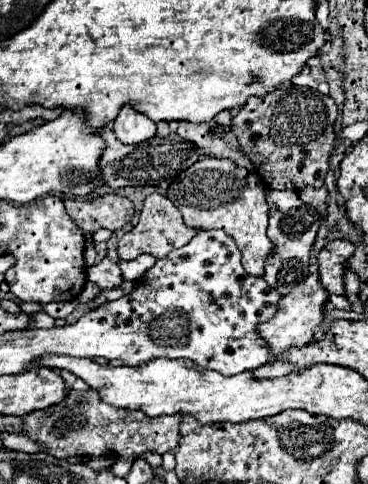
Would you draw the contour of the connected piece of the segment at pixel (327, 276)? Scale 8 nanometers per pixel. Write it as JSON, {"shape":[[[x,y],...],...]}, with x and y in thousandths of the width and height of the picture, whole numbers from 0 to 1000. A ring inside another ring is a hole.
{"shape":[[[902,498],[864,523],[864,564],[870,564],[870,589],[891,605],[935,610],[935,543],[951,531],[951,502],[946,498]]]}

